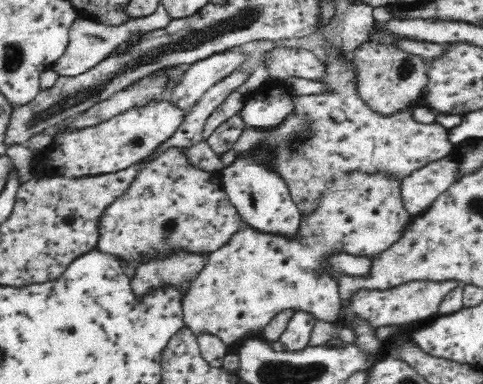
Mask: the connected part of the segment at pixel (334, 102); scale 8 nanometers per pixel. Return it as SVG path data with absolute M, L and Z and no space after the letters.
M324 43L322 49L328 59L334 59L334 61L322 61L324 73L317 79L318 83L326 87L326 91L310 93L310 95L292 95L292 92L286 89L284 82L273 82L275 90L285 93L285 97L291 101L292 113L286 115L284 121L278 125L272 126L272 129L245 127L242 134L231 145L238 160L265 151L267 155L267 161L264 161L265 167L284 182L290 200L300 212L301 217L308 217L320 211L329 190L336 189L340 181L350 180L357 175L376 176L380 173L393 177L396 181L402 181L418 169L449 156L453 148L453 143L448 138L449 131L440 123L420 124L415 121L414 106L401 107L391 114L373 110L372 106L359 95L359 74L352 56L344 54L340 49L336 51L336 47L330 43Z

